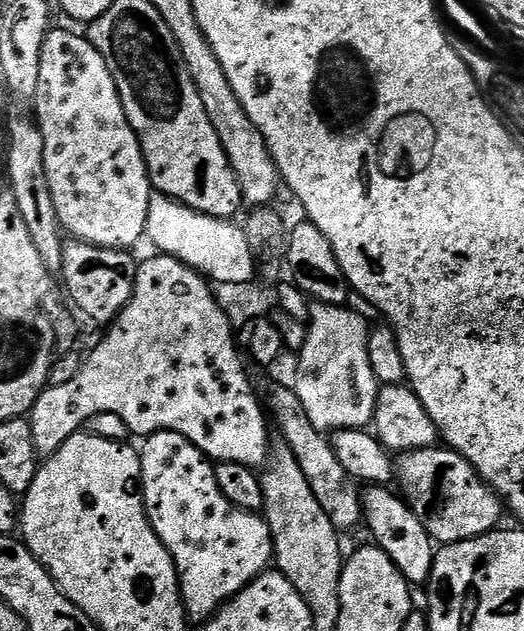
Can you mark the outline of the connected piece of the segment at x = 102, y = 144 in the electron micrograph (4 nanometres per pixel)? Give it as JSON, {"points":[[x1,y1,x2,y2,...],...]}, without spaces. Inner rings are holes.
{"points":[[59,26,49,31,48,37,42,42,42,54,38,62,38,94,34,101,34,119,40,125,40,133,44,139,44,165,46,166,46,182,50,182,50,198,54,198,54,206,58,210,61,229,71,239,81,240,94,246,103,248,119,248,121,250,135,249,139,240,146,236,146,214,150,214,150,198,153,194,152,180,148,176,148,167,144,161,144,155,140,149,138,138,126,118,126,110,122,106,122,98,118,94,118,86,114,86,114,78,110,74,110,66,106,66,106,58,94,50,87,35,76,32,67,32]]}

